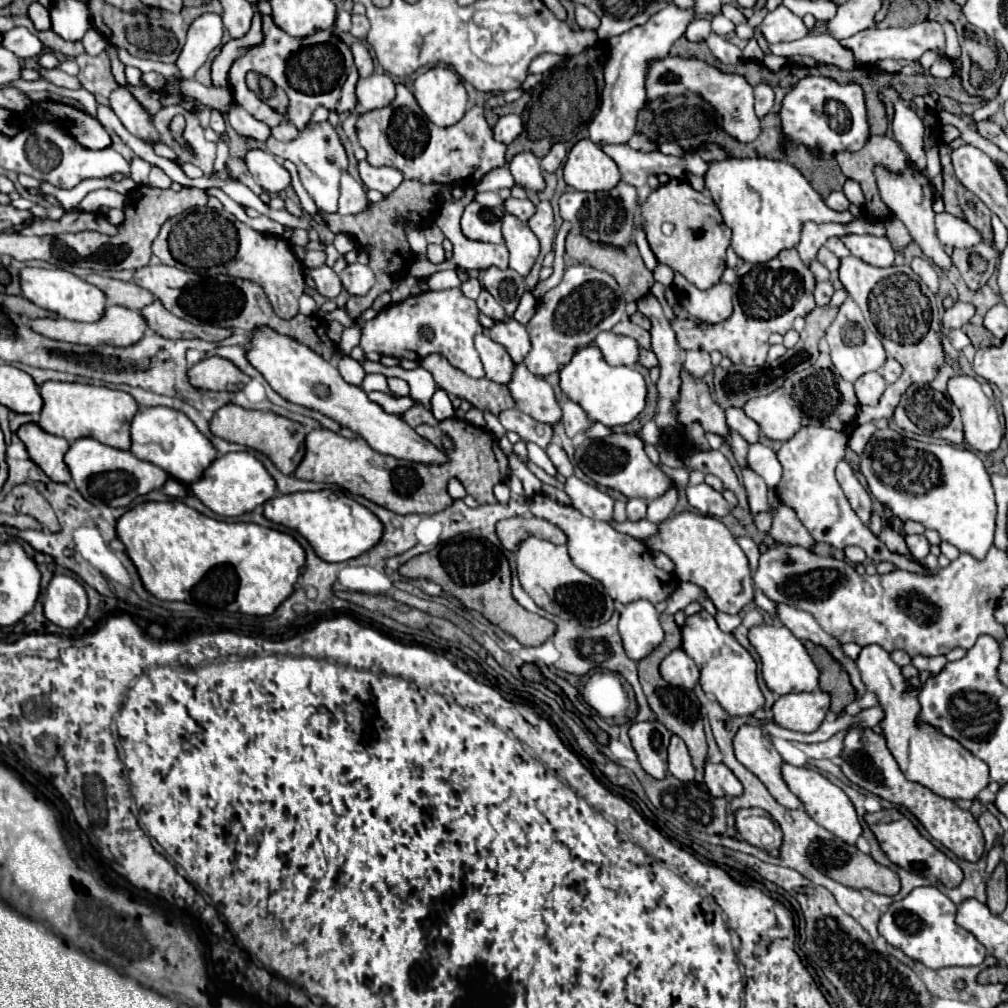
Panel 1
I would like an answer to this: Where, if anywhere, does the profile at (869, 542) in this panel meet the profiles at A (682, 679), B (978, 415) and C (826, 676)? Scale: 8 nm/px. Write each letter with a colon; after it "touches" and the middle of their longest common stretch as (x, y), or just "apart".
A: apart
B: apart
C: apart

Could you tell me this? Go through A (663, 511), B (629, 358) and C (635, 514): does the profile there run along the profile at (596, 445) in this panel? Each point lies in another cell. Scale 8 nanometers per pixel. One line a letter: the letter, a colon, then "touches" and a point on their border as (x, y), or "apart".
A: touches (661, 496)
B: apart
C: touches (638, 497)

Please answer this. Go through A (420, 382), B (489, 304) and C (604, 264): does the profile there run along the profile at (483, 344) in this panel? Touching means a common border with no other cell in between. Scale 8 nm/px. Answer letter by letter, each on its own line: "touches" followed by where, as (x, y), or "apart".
A: apart
B: apart
C: apart

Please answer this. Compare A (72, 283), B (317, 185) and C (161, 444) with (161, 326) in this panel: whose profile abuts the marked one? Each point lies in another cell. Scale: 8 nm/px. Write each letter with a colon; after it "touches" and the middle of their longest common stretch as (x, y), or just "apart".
A: apart
B: apart
C: apart

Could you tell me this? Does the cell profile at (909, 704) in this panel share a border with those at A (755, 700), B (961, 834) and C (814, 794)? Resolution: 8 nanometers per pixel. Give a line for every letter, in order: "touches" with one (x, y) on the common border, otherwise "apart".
A: apart
B: touches (910, 779)
C: apart

